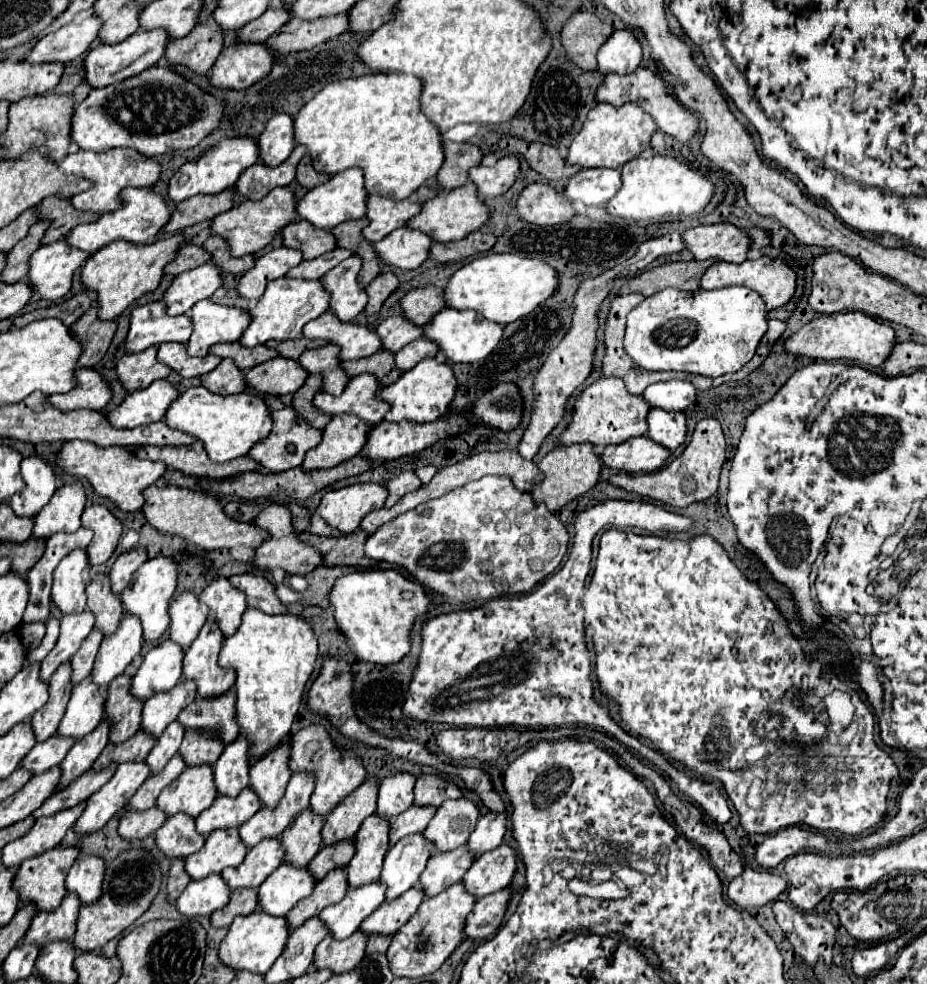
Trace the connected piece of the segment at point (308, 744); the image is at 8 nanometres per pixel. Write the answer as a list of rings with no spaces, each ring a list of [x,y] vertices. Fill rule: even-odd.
[[[310,725],[292,737],[292,751],[288,765],[292,773],[308,773],[314,777],[314,793],[310,799],[310,809],[320,817],[328,815],[336,805],[342,803],[342,799],[352,795],[366,779],[362,761],[352,753],[336,749],[326,729],[318,725]]]

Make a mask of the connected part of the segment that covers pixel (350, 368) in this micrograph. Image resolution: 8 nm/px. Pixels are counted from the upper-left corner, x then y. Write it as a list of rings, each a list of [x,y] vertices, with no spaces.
[[[376,351],[374,355],[358,359],[358,361],[342,361],[340,367],[348,373],[350,379],[362,373],[374,375],[378,379],[380,389],[386,385],[392,385],[402,375],[402,371],[394,367],[394,353],[390,351]]]

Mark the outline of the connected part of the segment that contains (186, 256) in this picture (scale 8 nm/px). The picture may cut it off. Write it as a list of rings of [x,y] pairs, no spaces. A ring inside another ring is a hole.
[[[184,245],[184,247],[178,249],[176,259],[170,261],[164,267],[164,271],[170,273],[170,275],[178,275],[182,271],[188,271],[188,269],[194,269],[194,267],[206,263],[208,259],[210,259],[210,255],[206,255],[200,247],[196,247],[196,245]]]

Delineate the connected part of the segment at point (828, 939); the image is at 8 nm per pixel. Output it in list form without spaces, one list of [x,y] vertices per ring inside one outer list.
[[[784,901],[774,903],[774,915],[780,929],[792,943],[794,951],[810,967],[814,967],[818,959],[824,959],[828,967],[832,965],[832,947],[834,947],[836,929],[828,919],[802,913]]]

